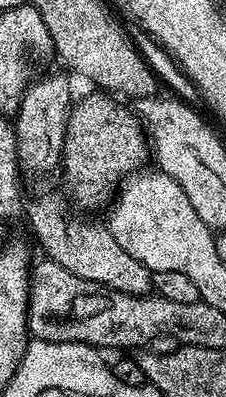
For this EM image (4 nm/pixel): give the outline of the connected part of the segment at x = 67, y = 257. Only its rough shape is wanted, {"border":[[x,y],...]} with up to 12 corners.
{"border":[[54,193],[26,209],[45,256],[112,291],[152,289],[109,228],[66,222]]}

